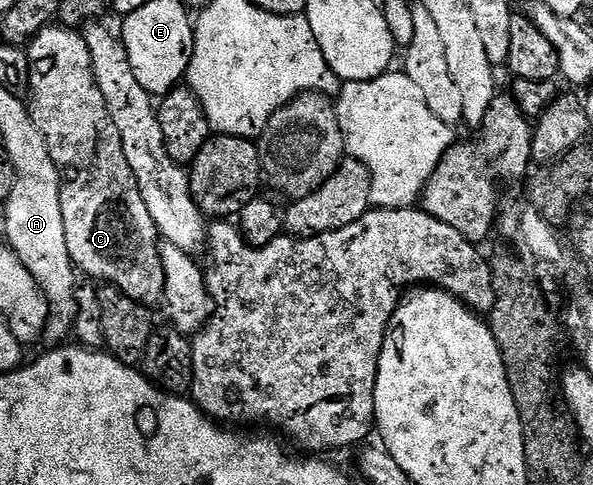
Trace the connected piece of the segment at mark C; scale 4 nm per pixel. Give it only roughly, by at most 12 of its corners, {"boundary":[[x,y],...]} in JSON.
{"boundary":[[83,31],[27,41],[73,265],[149,306],[162,237]]}

